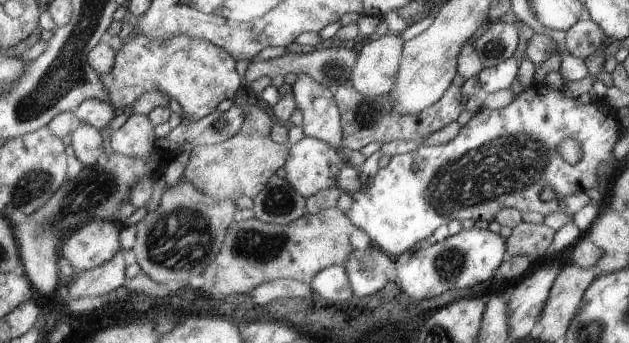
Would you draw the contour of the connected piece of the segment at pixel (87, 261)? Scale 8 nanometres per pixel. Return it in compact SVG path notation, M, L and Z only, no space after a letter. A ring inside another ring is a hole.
M116 218L92 220L84 227L64 235L59 253L80 272L94 269L122 250L120 230L121 224Z

